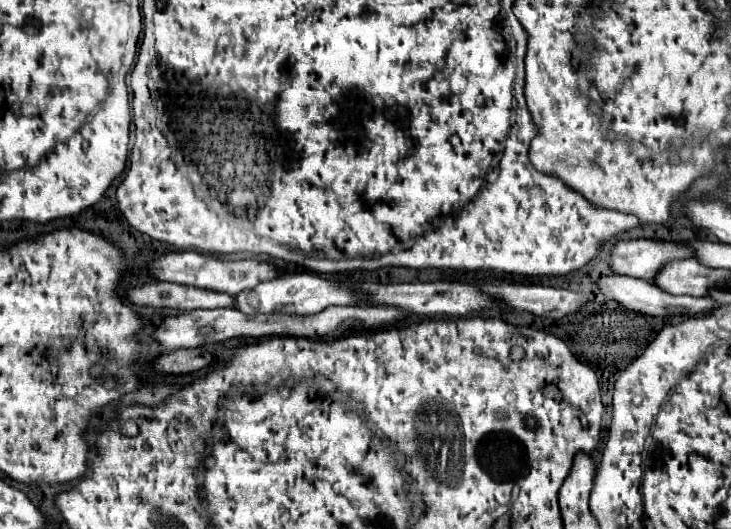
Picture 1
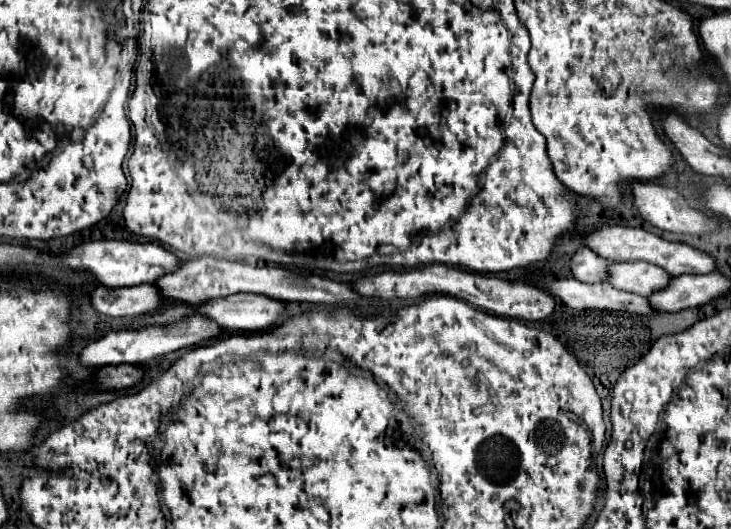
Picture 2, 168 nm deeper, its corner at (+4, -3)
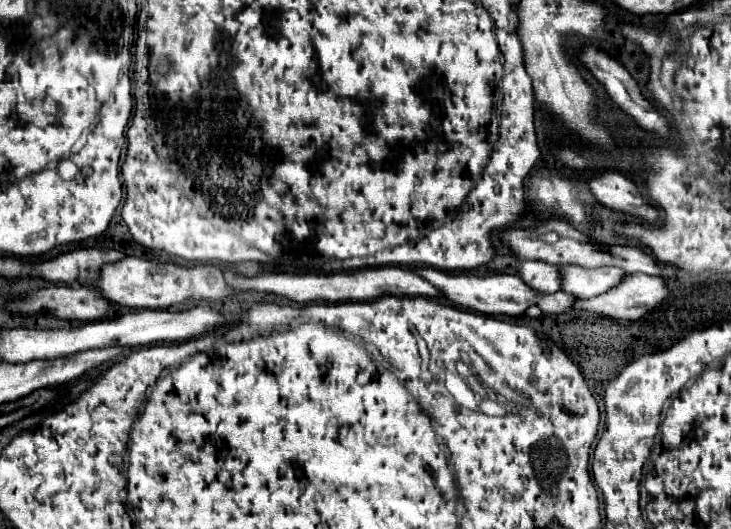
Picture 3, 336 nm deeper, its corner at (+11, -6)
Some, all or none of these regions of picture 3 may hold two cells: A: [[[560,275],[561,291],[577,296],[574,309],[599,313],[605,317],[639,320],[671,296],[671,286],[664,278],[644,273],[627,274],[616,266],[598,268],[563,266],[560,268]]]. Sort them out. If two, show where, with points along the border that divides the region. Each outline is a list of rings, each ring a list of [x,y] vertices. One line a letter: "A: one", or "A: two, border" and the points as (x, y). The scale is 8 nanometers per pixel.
A: two, border (625, 273), (609, 290), (592, 297), (577, 299)

